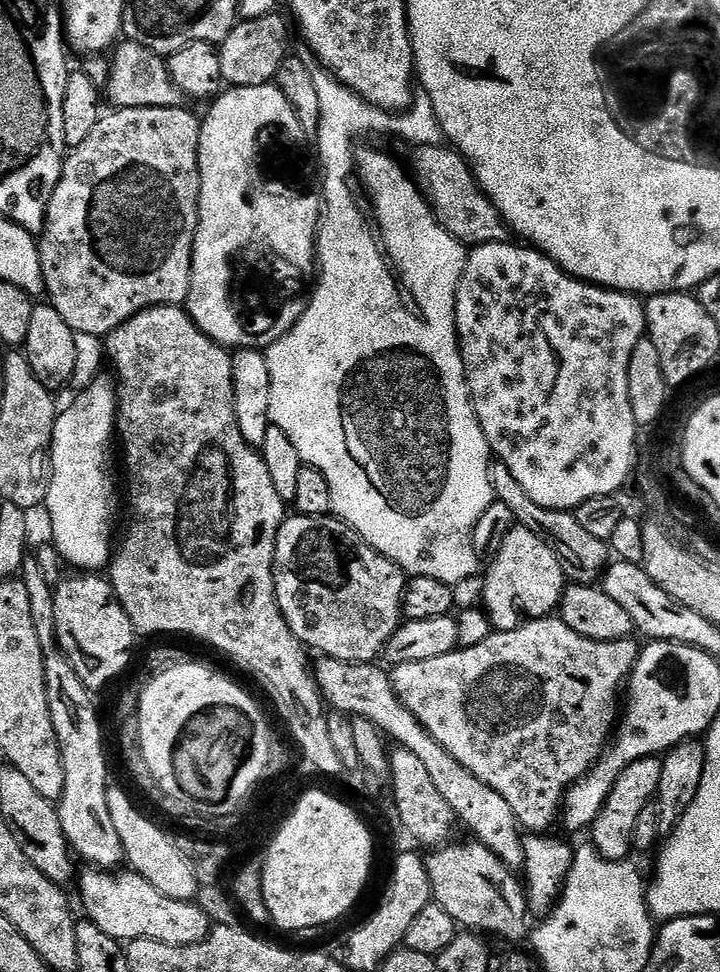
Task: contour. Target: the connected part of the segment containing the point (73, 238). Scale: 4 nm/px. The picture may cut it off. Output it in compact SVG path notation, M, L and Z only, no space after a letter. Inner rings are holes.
M187 107L178 108L118 108L101 115L98 126L88 135L82 146L67 153L62 178L48 203L48 217L44 219L44 231L39 233L40 257L47 303L52 305L68 325L77 333L92 334L106 338L118 326L125 324L134 314L163 304L183 305L190 294L192 281L192 251L198 226L198 194L200 171L198 170L198 142L200 141L201 117L187 112Z

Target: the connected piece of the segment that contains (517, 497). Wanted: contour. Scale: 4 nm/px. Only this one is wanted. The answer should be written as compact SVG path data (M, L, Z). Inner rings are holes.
M494 462L488 467L490 470L490 482L492 483L492 495L513 514L515 523L521 528L530 530L554 550L554 554L560 559L564 566L564 575L569 581L577 584L595 585L598 578L603 577L610 563L610 548L602 538L594 538L594 534L589 534L578 522L575 511L559 512L553 508L543 508L534 502L518 486L518 478L510 474L510 470L499 462Z

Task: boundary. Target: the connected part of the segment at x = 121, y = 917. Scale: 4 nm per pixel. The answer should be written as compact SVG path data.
M88 866L79 873L80 900L84 903L83 915L110 938L119 942L157 940L170 946L190 946L202 942L210 931L210 919L196 902L166 898L162 890L154 890L146 878L125 870L115 876L115 871Z

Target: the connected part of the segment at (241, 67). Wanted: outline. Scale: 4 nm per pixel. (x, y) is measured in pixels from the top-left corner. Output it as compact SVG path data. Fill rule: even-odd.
M273 14L266 18L240 20L236 29L219 45L220 61L222 62L222 78L225 85L234 88L249 88L271 84L277 78L284 59L288 56L288 24Z

